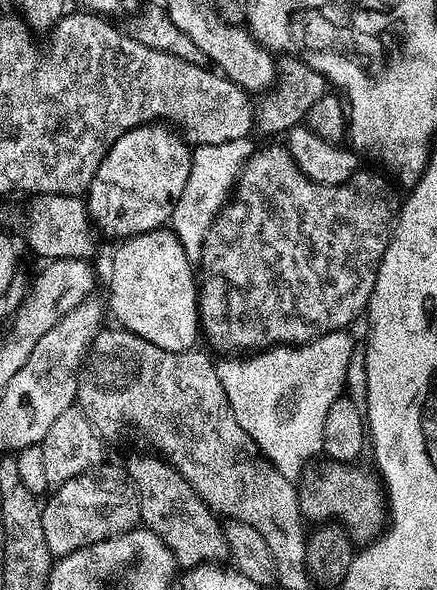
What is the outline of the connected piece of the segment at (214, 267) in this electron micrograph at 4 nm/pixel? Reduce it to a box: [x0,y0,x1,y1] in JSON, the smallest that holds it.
[197,143,395,354]

